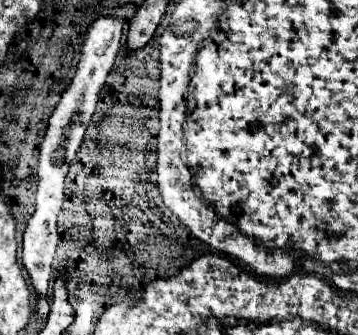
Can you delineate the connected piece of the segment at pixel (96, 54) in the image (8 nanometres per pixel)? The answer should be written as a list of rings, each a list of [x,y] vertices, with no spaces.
[[[98,18],[86,36],[82,56],[76,68],[76,76],[72,78],[70,86],[64,90],[56,110],[50,116],[46,136],[40,144],[40,168],[38,168],[38,192],[36,192],[36,212],[28,220],[28,226],[24,230],[24,246],[22,246],[22,260],[28,270],[28,276],[32,280],[34,290],[38,292],[38,306],[36,306],[36,316],[46,318],[50,302],[48,302],[48,282],[52,276],[52,260],[54,252],[60,240],[60,234],[56,230],[56,216],[62,208],[64,200],[64,178],[68,174],[68,166],[72,158],[76,156],[84,132],[90,124],[90,118],[96,110],[98,104],[98,94],[104,88],[106,76],[110,74],[114,66],[114,58],[120,48],[120,36],[122,36],[122,22],[118,18]]]

